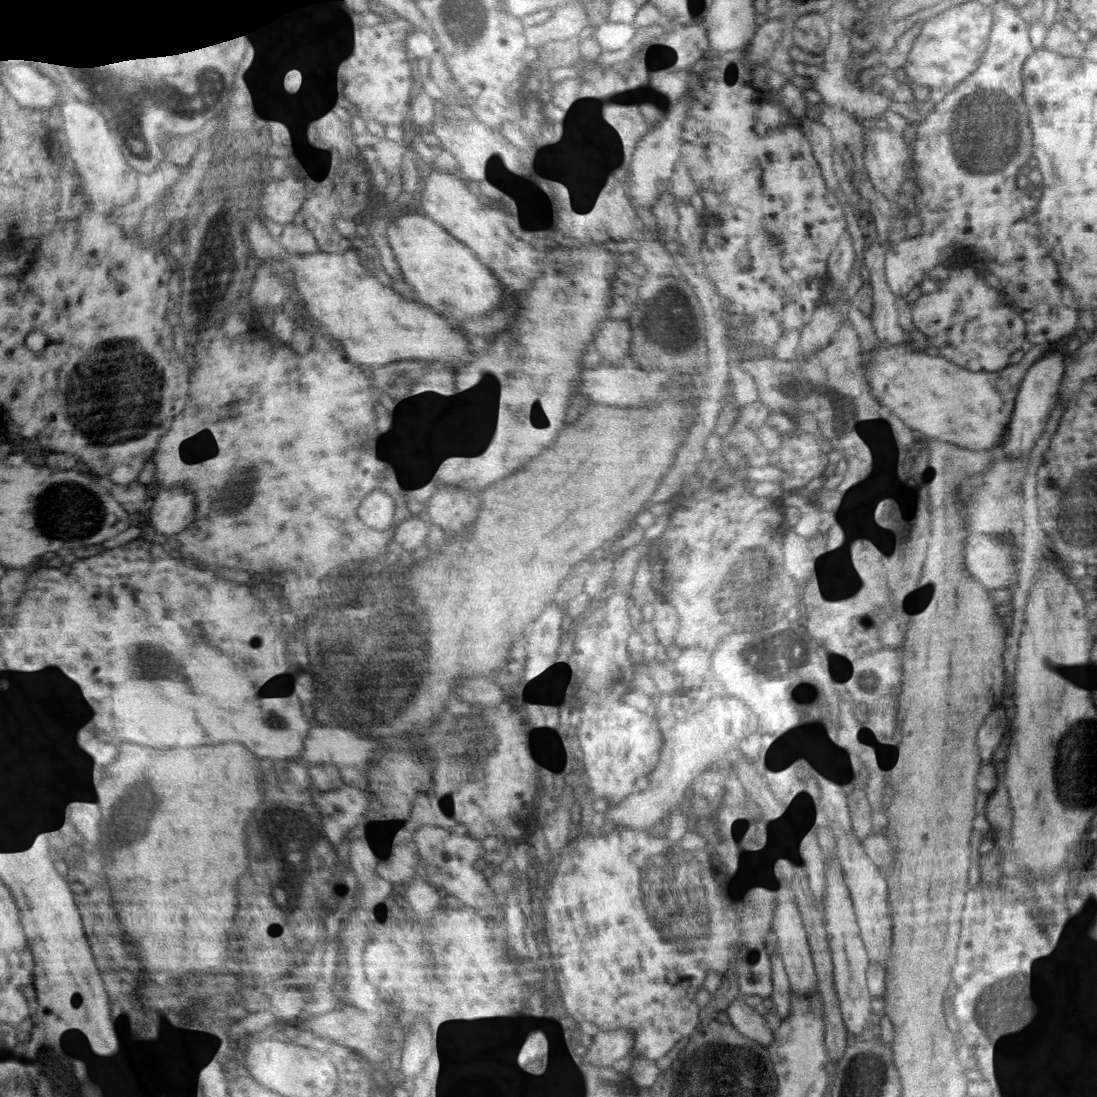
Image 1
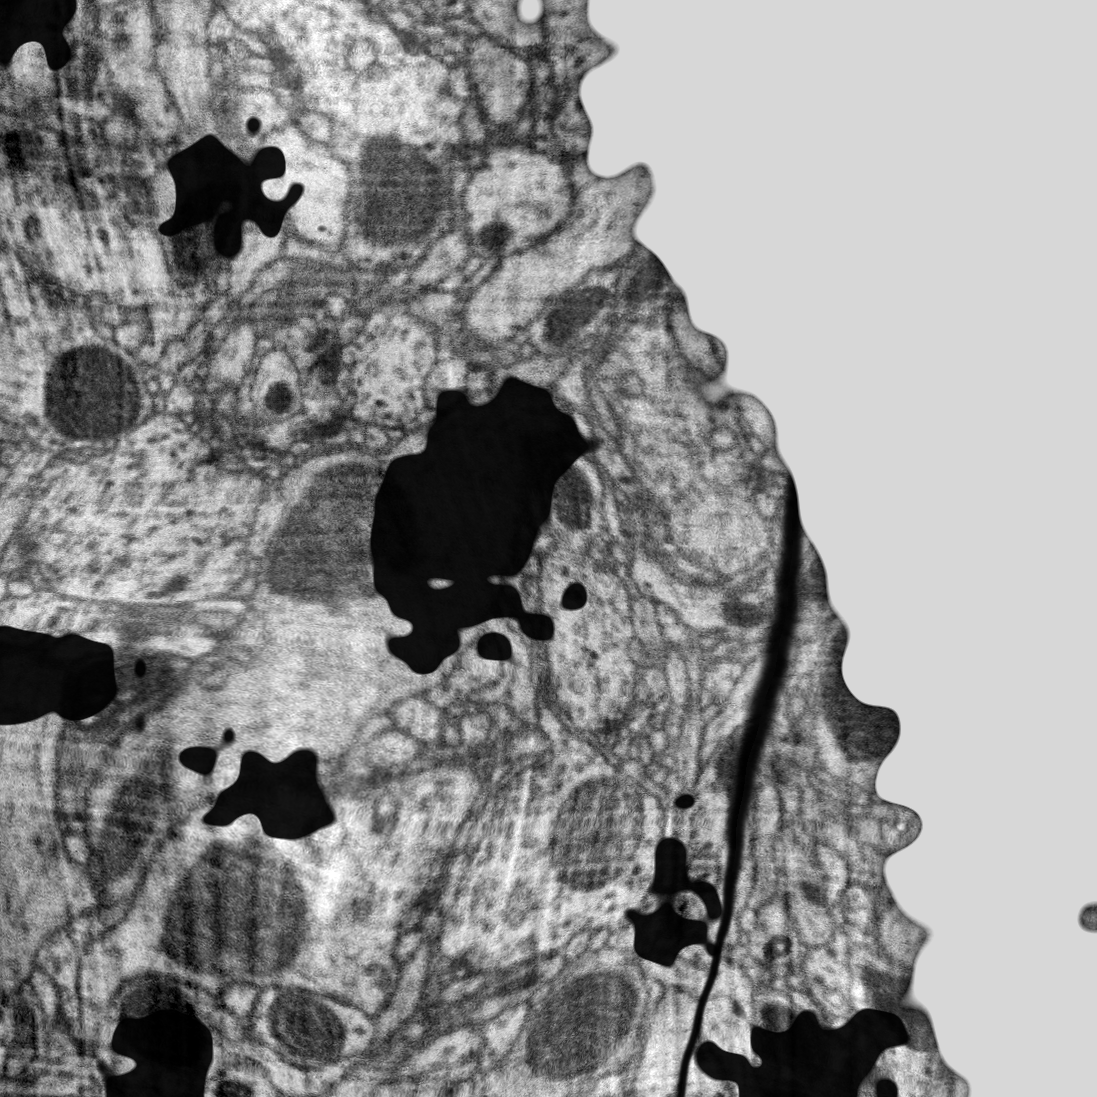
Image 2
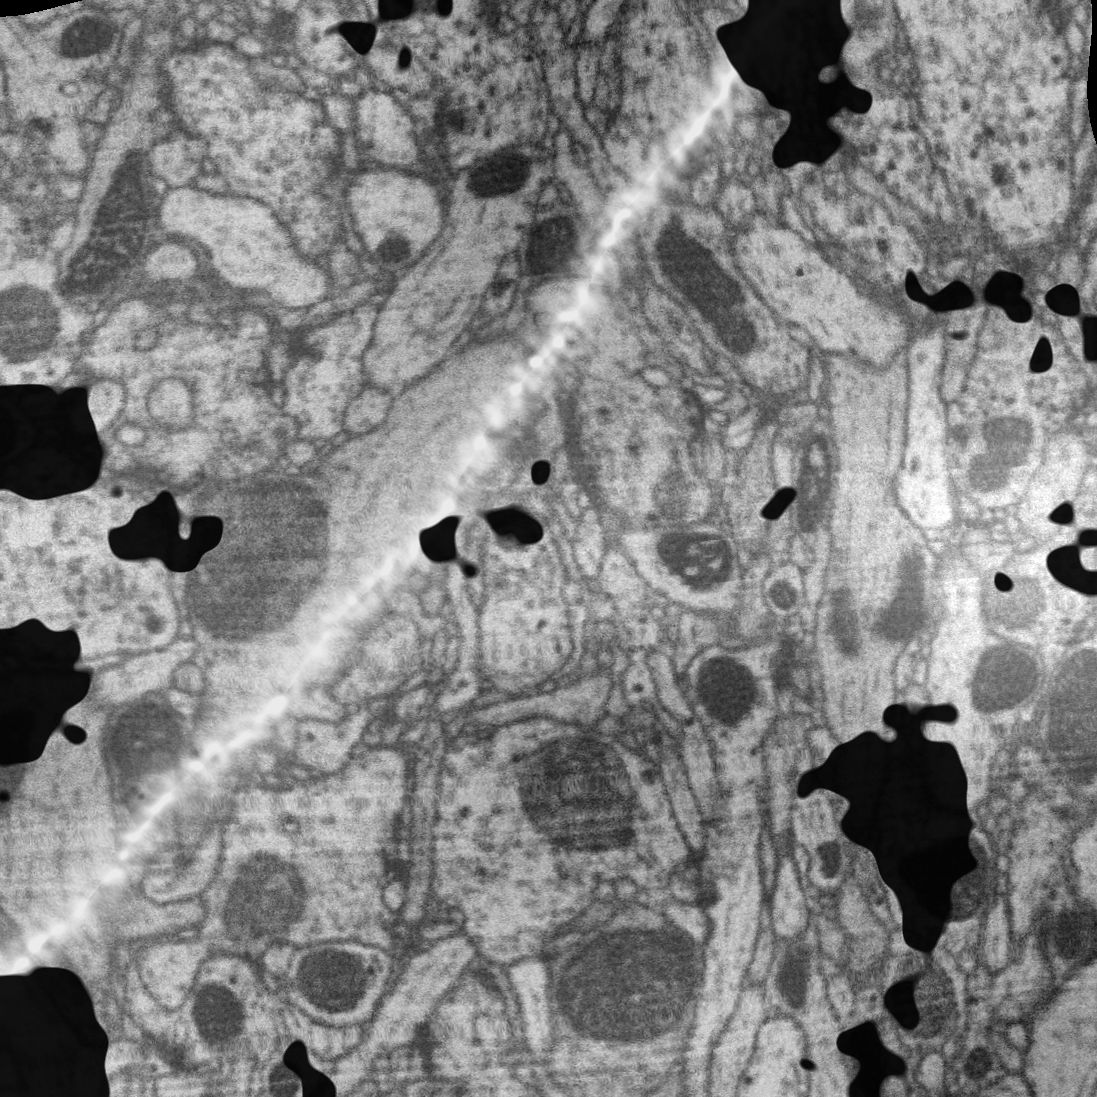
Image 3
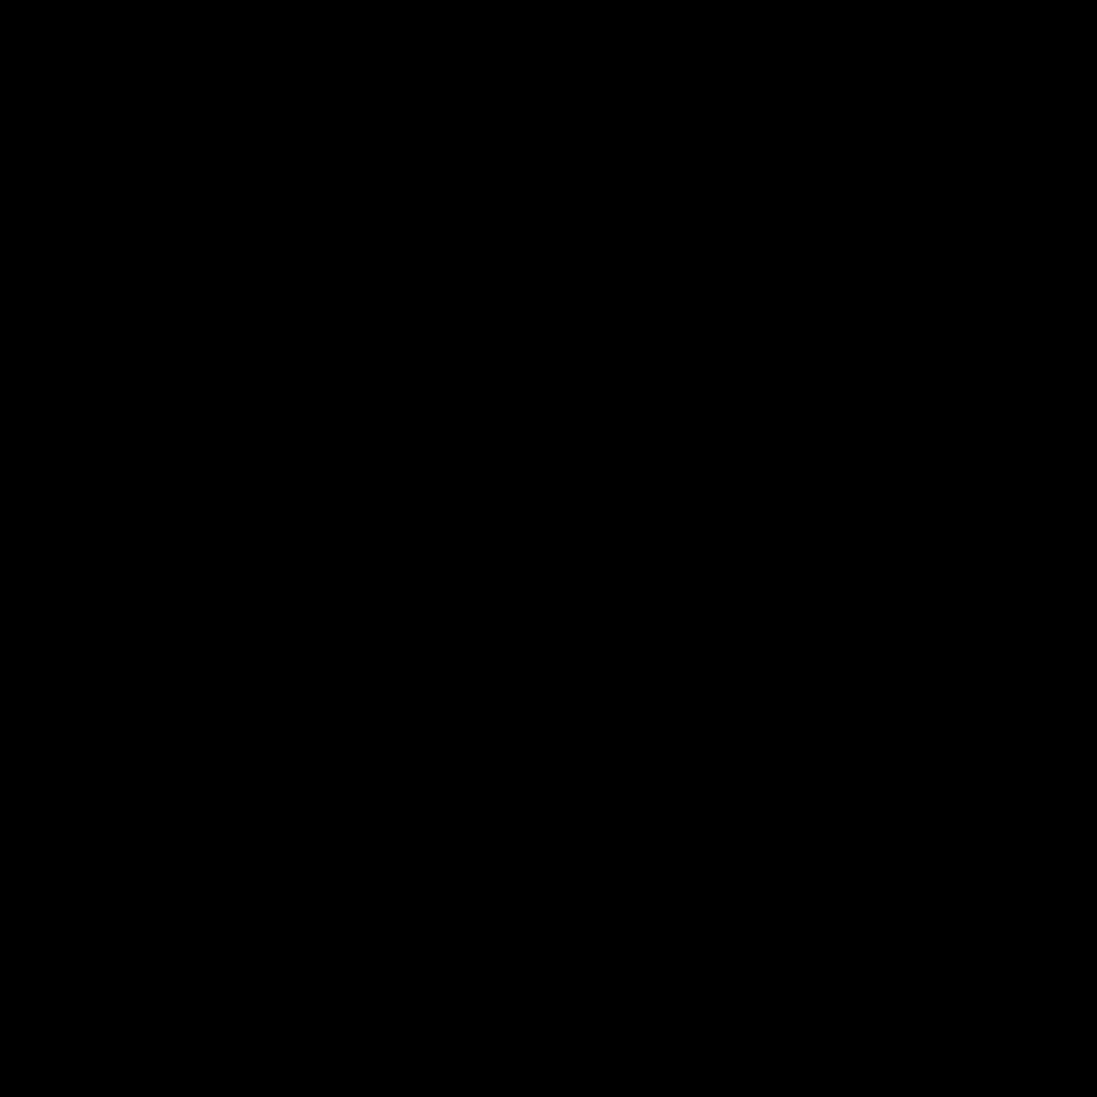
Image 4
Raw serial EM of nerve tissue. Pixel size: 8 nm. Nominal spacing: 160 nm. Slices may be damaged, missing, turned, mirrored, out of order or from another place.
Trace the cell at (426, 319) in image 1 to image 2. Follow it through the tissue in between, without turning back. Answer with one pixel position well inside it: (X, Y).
(296, 177)

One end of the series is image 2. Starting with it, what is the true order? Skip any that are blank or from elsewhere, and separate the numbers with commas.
2, 3, 1

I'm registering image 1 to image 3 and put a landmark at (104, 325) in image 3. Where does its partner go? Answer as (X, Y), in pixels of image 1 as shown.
(197, 398)

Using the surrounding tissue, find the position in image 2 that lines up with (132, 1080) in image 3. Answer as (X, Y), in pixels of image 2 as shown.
(43, 1047)

